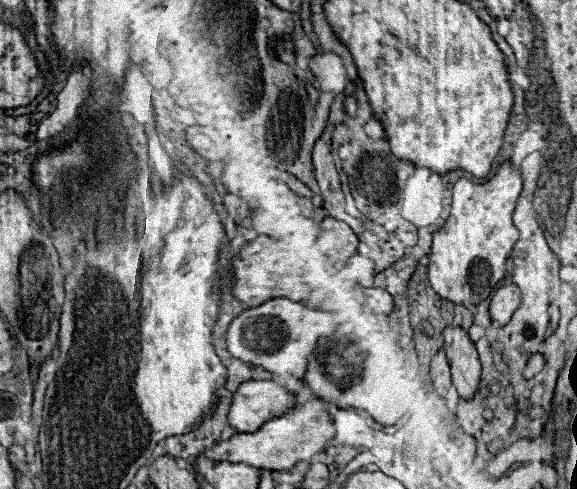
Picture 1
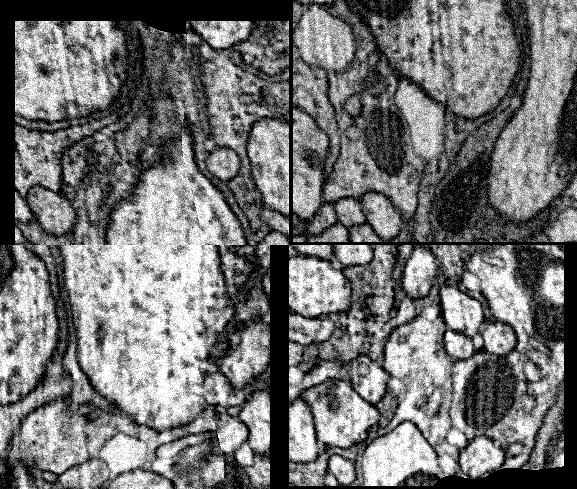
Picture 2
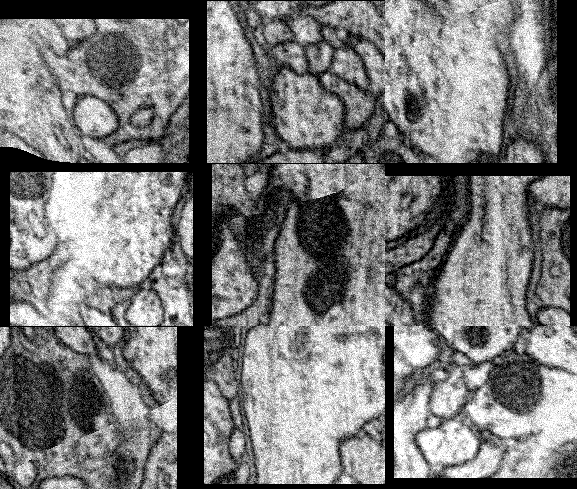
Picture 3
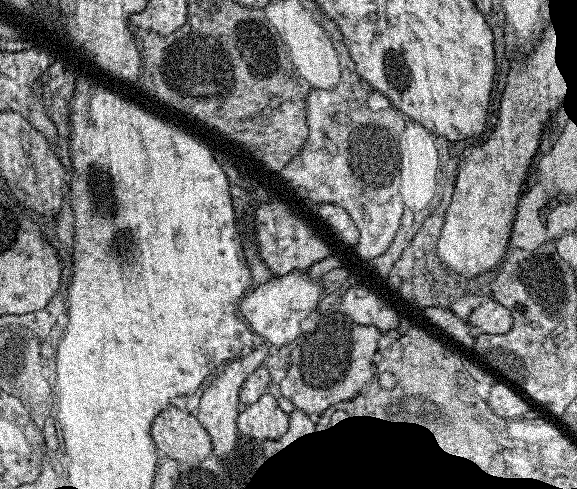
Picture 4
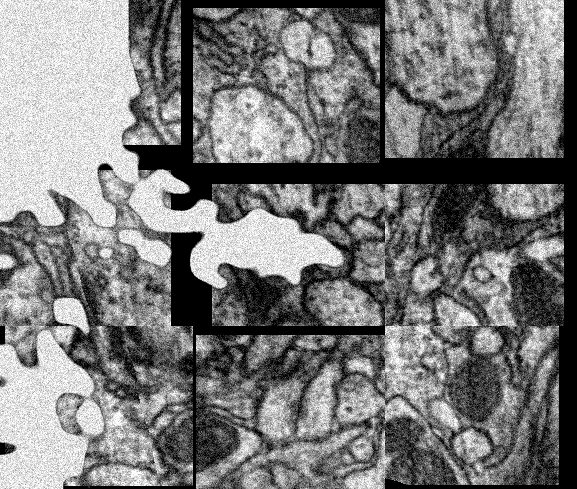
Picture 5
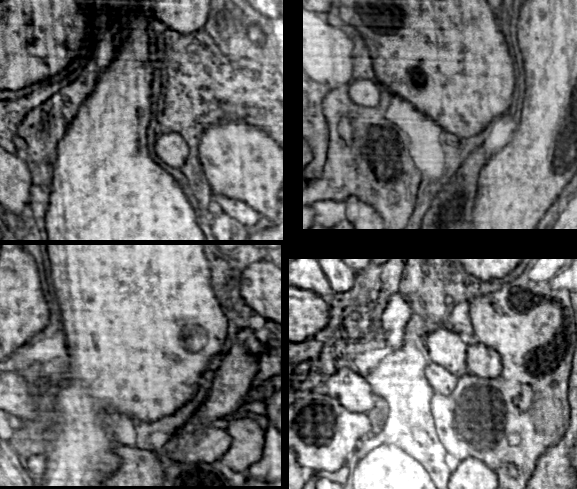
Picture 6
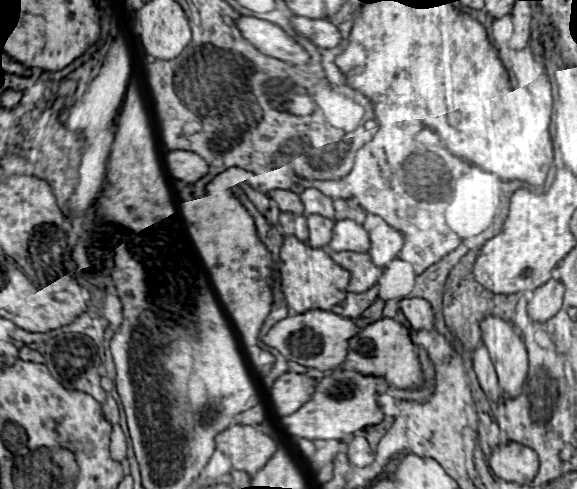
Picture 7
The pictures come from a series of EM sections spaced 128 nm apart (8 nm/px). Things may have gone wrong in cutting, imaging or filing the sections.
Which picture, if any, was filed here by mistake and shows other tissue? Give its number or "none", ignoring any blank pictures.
none

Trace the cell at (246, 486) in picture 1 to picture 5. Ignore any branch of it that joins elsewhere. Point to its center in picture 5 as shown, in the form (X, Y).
(278, 411)

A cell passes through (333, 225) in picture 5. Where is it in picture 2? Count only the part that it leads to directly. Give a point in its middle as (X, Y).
(327, 216)

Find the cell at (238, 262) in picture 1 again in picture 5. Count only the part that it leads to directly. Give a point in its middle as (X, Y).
(344, 308)

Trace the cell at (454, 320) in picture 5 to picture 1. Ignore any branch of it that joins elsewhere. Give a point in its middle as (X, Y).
(466, 371)

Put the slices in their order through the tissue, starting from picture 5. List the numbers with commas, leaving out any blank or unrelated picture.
5, 2, 6, 4, 3, 7, 1

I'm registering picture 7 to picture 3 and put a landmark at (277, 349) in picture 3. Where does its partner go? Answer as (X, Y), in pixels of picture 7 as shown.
(144, 362)

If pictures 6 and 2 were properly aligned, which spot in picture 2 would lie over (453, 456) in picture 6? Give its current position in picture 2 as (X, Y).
(465, 433)

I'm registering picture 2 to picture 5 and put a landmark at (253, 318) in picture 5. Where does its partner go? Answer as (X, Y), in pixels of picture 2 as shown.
(218, 296)

